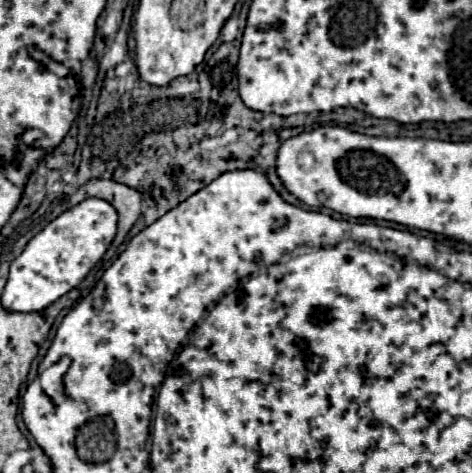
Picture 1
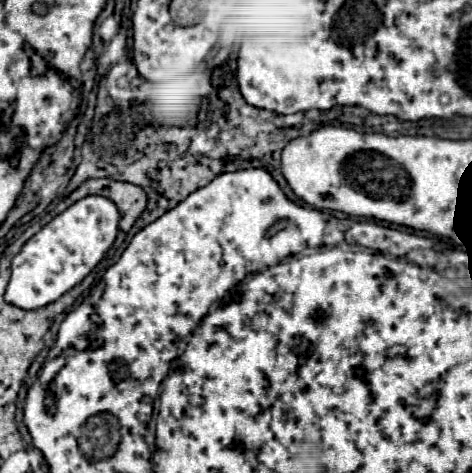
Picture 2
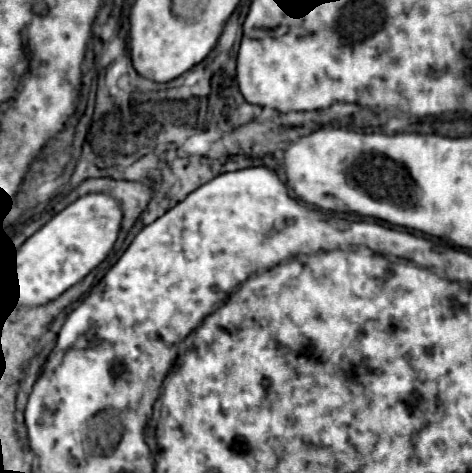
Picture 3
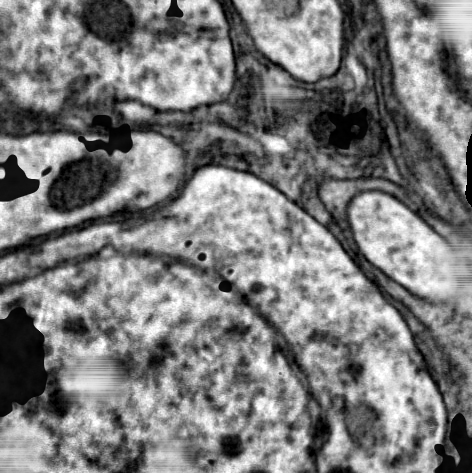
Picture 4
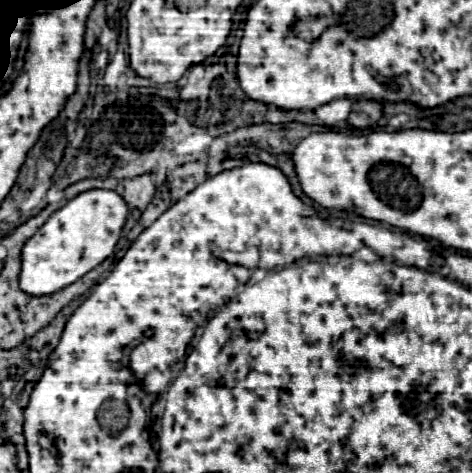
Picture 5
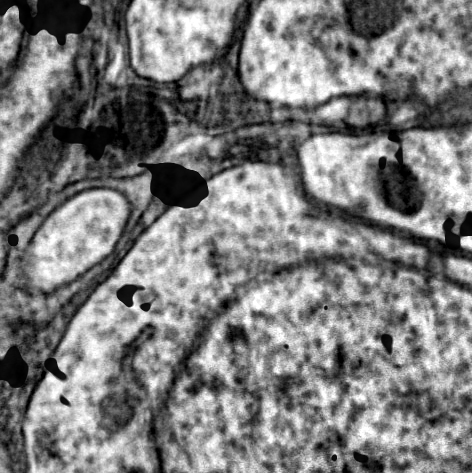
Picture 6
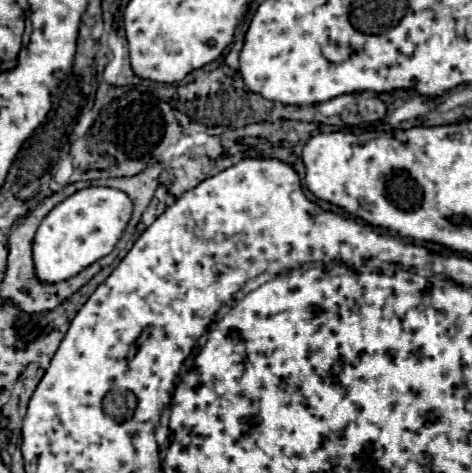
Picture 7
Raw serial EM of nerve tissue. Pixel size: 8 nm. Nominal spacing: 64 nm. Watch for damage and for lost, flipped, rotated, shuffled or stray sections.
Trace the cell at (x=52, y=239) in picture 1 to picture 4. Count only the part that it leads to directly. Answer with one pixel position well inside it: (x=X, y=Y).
(x=388, y=235)

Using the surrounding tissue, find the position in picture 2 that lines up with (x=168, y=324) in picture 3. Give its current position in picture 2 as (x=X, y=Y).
(x=168, y=324)

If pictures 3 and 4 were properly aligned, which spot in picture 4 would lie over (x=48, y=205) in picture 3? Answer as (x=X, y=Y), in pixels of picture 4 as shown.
(x=423, y=205)

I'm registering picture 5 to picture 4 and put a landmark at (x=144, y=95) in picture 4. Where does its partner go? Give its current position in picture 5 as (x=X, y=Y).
(x=327, y=95)

